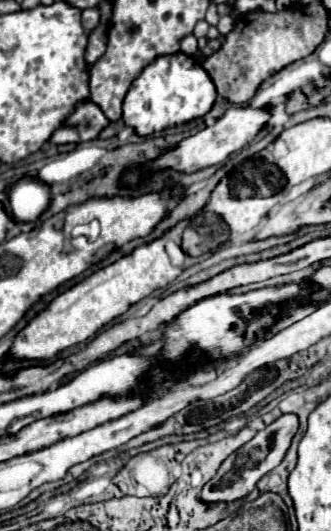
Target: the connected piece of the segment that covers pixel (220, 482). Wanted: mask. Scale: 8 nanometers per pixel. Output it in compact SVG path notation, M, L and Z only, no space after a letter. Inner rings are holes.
M285 413L279 419L275 419L271 425L261 429L249 443L239 447L235 453L231 453L223 461L217 475L203 487L203 491L201 491L203 501L235 501L235 499L249 495L253 491L255 483L283 461L283 457L291 445L291 439L295 437L297 431L299 431L299 417L295 413Z

